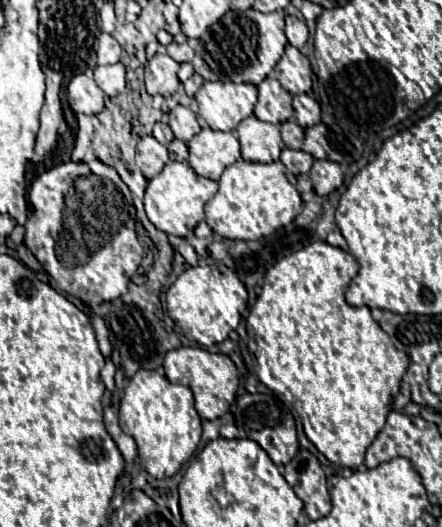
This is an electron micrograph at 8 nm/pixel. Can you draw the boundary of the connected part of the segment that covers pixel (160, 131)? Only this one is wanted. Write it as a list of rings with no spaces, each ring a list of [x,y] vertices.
[[[156,123],[152,134],[158,141],[160,141],[160,143],[162,143],[162,145],[168,145],[168,143],[174,139],[174,134],[171,128],[164,123]]]

